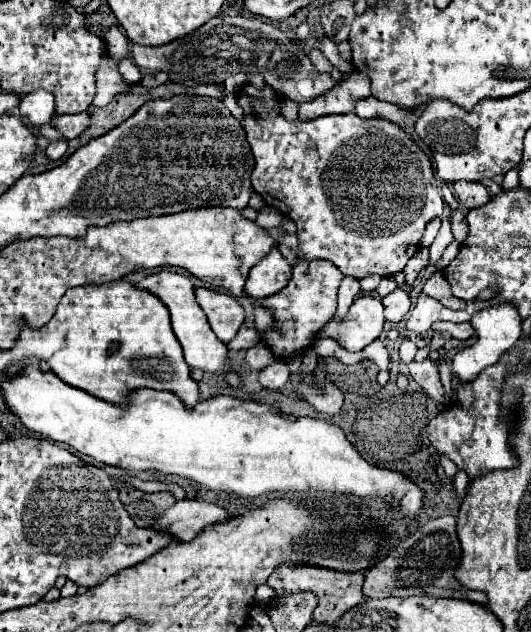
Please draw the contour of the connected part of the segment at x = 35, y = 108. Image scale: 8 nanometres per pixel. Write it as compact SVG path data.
M36 89L34 93L28 93L22 101L20 101L20 113L22 119L34 127L46 125L52 115L54 115L54 95L50 91L44 89Z

